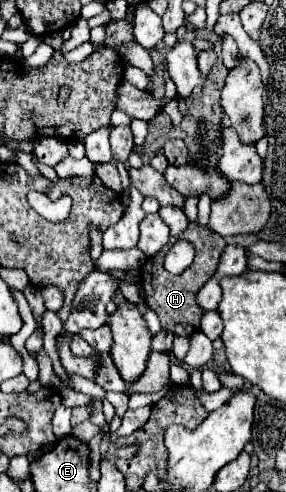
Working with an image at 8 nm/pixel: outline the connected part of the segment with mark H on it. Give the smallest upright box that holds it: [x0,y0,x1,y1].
[142,223,226,335]

